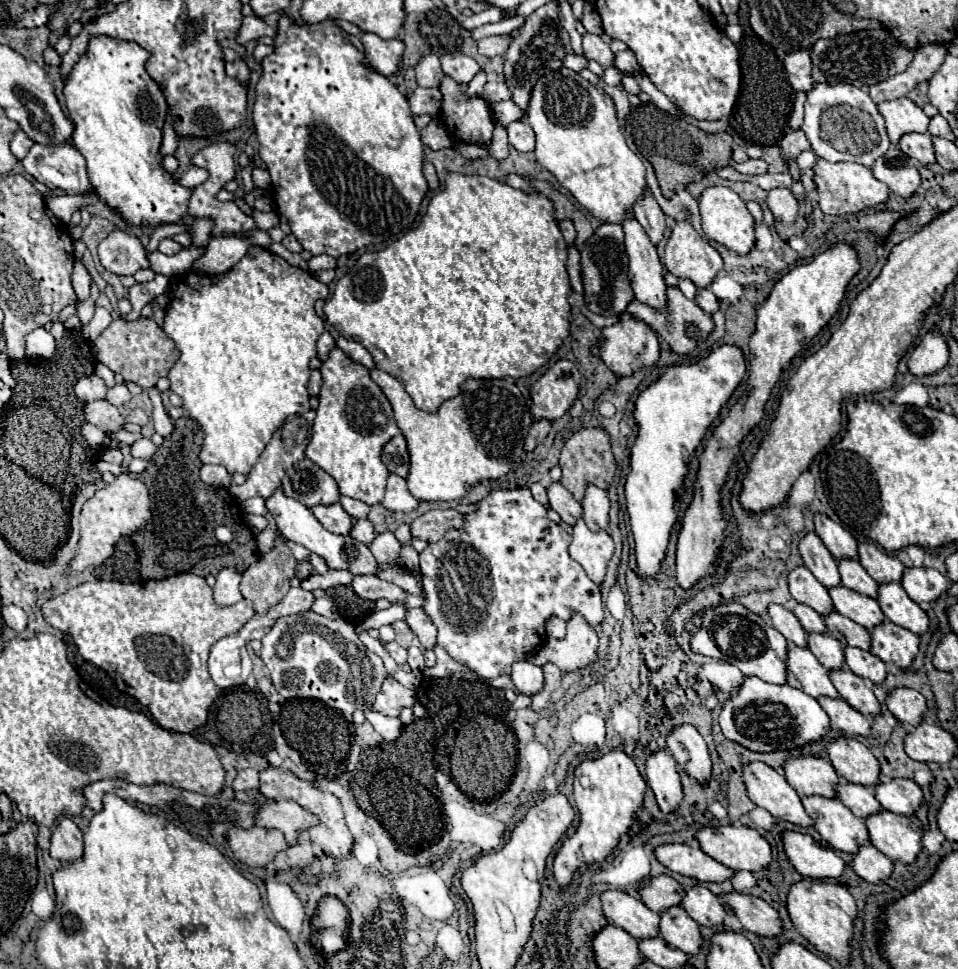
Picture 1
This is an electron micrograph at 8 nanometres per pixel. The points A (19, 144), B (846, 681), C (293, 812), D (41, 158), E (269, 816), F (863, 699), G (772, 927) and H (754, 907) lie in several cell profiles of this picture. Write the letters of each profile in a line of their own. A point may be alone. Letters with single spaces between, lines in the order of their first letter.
A
B F
C E
D
G H

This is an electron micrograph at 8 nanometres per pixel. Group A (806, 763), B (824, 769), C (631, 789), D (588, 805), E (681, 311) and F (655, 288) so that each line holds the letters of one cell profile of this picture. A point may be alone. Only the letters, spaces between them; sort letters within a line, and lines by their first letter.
A B
C D
E
F

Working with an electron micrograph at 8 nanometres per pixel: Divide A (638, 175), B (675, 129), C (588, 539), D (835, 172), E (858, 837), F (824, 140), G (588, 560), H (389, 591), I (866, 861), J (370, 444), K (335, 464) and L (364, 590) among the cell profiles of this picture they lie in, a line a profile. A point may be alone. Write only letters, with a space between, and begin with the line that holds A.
A
B
C G
D
E
F
H L
I
J K

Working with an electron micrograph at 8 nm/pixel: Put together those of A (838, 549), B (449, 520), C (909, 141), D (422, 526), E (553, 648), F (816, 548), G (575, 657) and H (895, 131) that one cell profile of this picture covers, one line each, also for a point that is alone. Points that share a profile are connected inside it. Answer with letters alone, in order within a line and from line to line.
A
B D
C
E G
F
H

